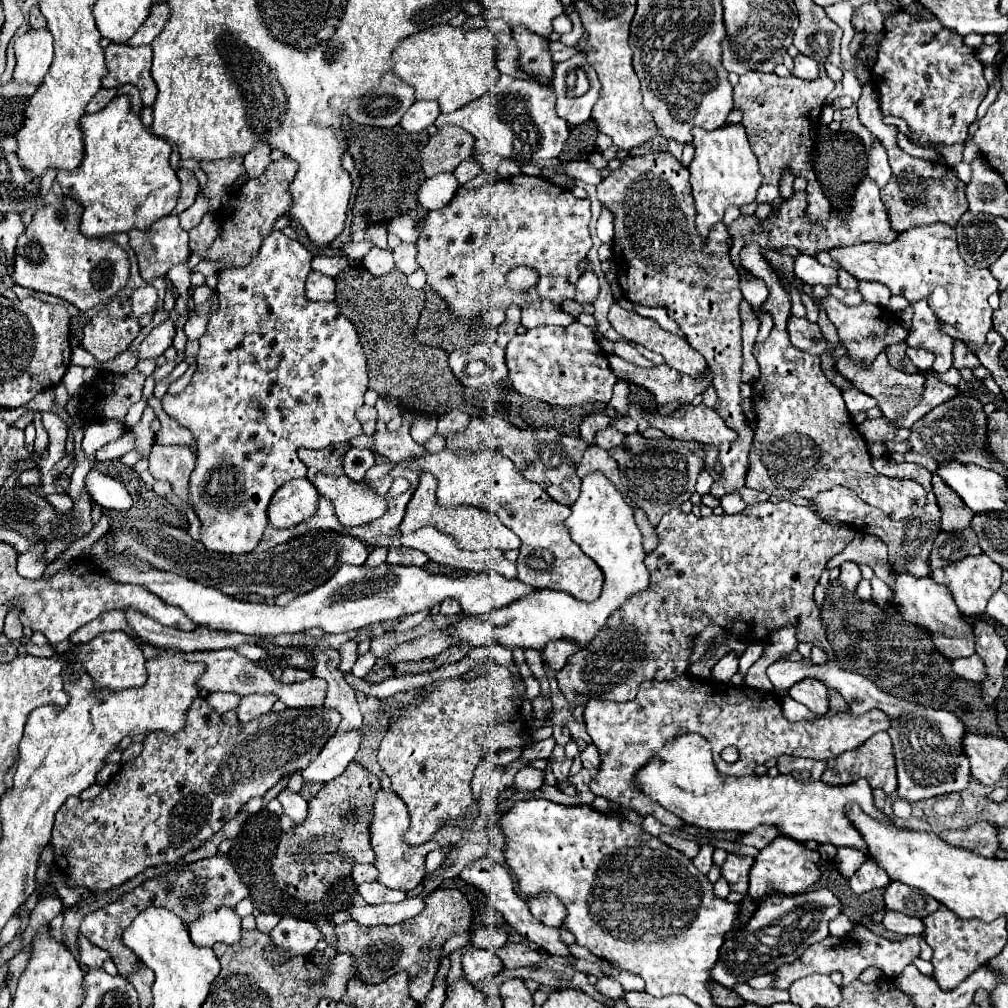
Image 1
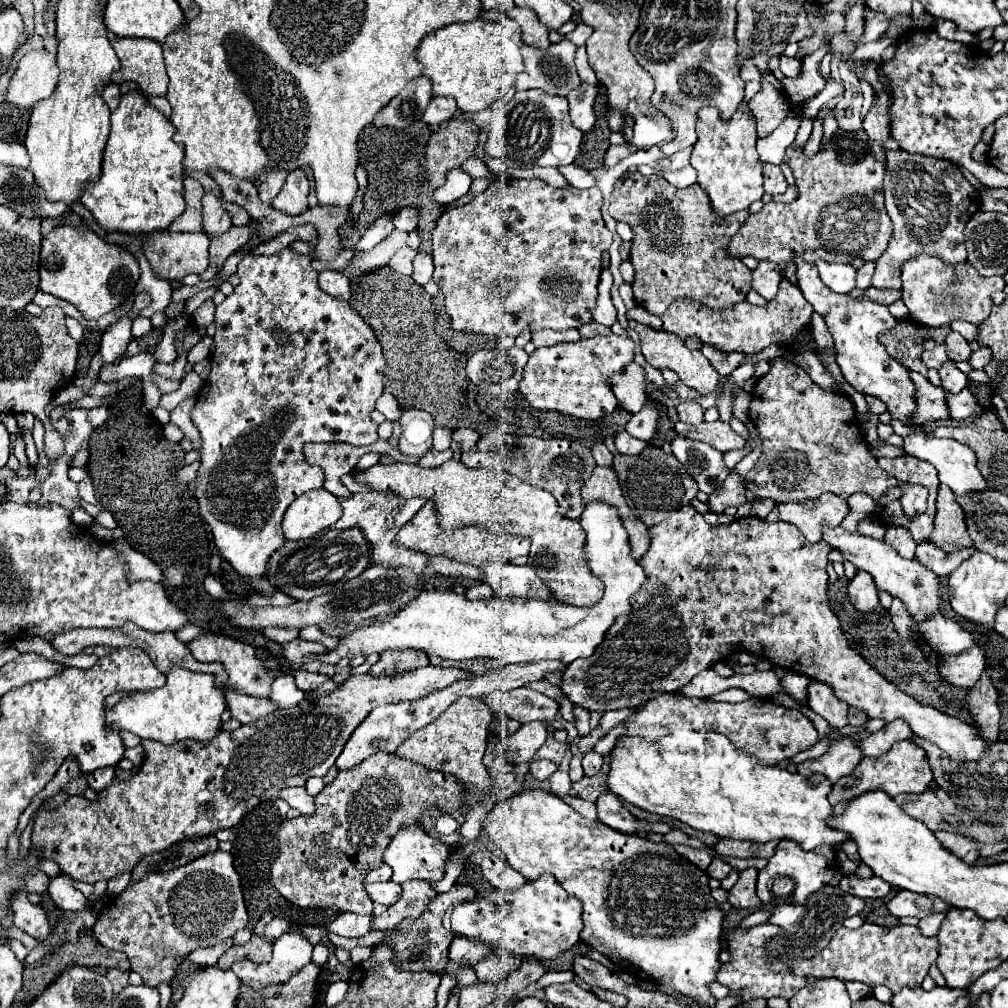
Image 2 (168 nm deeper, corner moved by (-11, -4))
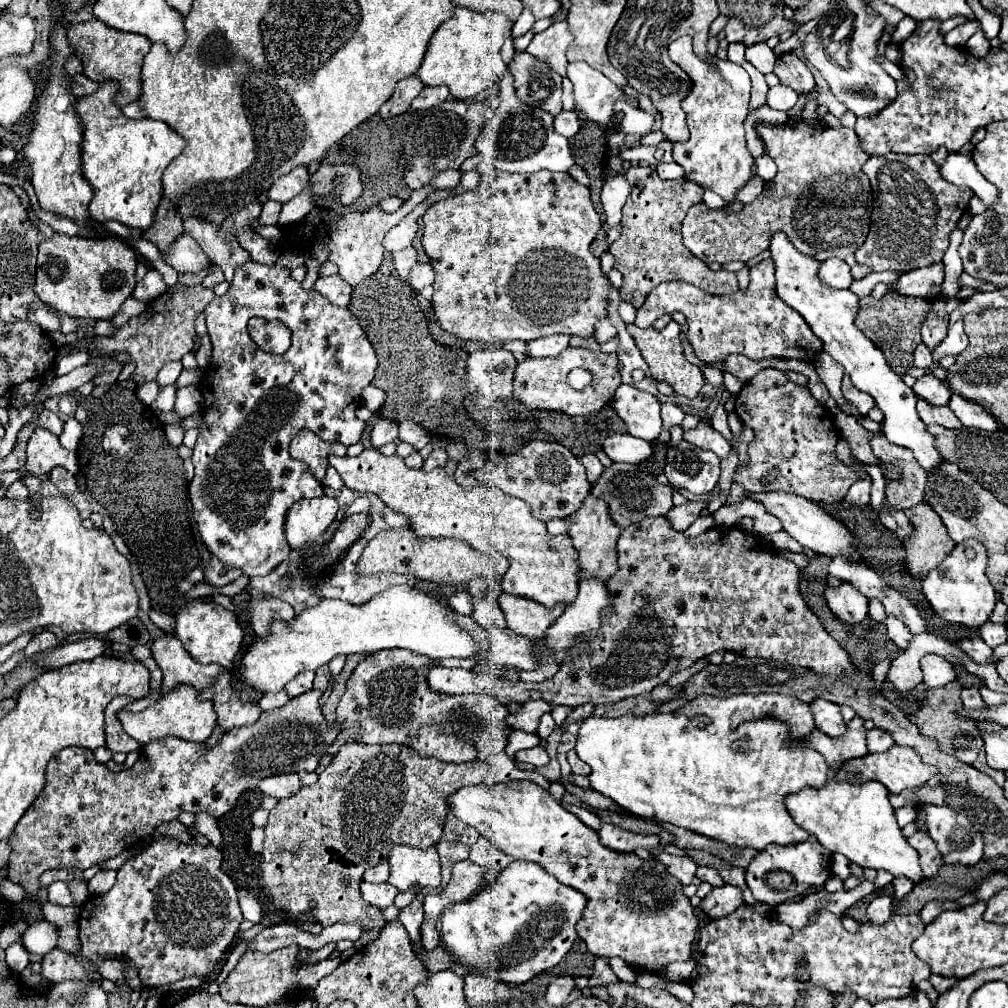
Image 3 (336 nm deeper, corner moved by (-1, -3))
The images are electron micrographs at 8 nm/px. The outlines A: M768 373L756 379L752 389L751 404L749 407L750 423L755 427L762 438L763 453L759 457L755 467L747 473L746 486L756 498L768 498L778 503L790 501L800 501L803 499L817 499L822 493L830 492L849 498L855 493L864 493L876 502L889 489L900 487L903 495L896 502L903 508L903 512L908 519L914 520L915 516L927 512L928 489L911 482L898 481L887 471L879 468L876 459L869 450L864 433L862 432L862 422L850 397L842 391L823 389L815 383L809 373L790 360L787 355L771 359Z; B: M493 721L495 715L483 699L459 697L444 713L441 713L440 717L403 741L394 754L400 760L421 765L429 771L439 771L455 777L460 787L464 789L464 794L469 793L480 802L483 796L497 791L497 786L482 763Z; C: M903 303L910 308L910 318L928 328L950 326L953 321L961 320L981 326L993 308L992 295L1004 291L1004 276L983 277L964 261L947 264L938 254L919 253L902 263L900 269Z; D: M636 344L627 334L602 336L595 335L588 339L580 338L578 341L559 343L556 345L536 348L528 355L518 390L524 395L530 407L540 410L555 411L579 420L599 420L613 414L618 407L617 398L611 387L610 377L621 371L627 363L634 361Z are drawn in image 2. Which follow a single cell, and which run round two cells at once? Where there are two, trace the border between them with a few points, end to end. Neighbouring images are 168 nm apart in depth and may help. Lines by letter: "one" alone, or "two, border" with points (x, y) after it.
A: one
B: one
C: one
D: one

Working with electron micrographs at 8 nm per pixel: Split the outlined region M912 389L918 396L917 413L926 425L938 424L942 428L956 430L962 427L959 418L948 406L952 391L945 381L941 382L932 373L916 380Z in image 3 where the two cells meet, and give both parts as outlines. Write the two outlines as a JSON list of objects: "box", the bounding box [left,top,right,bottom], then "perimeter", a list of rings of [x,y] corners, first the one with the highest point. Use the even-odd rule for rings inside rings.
[{"box":[912,373,952,407],"perimeter":[[[932,373],[926,374],[922,378],[916,380],[912,389],[918,399],[925,400],[934,407],[943,407],[950,402],[952,391],[951,387],[945,381],[941,382]]]},{"box":[916,399,962,430],"perimeter":[[[918,399],[916,404],[917,413],[922,422],[926,425],[938,424],[942,428],[948,428],[951,430],[956,430],[962,427],[959,418],[955,416],[951,408],[948,405],[943,407],[934,407],[929,403],[925,403],[925,400]]]}]

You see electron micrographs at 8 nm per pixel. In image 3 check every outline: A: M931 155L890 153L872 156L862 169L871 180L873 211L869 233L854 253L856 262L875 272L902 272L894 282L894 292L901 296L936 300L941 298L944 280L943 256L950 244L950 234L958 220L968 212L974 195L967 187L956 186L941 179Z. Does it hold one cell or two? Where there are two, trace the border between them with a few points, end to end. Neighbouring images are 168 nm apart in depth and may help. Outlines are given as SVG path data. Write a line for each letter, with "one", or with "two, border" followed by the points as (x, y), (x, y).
A: two, border (941, 262), (936, 261), (903, 273)

